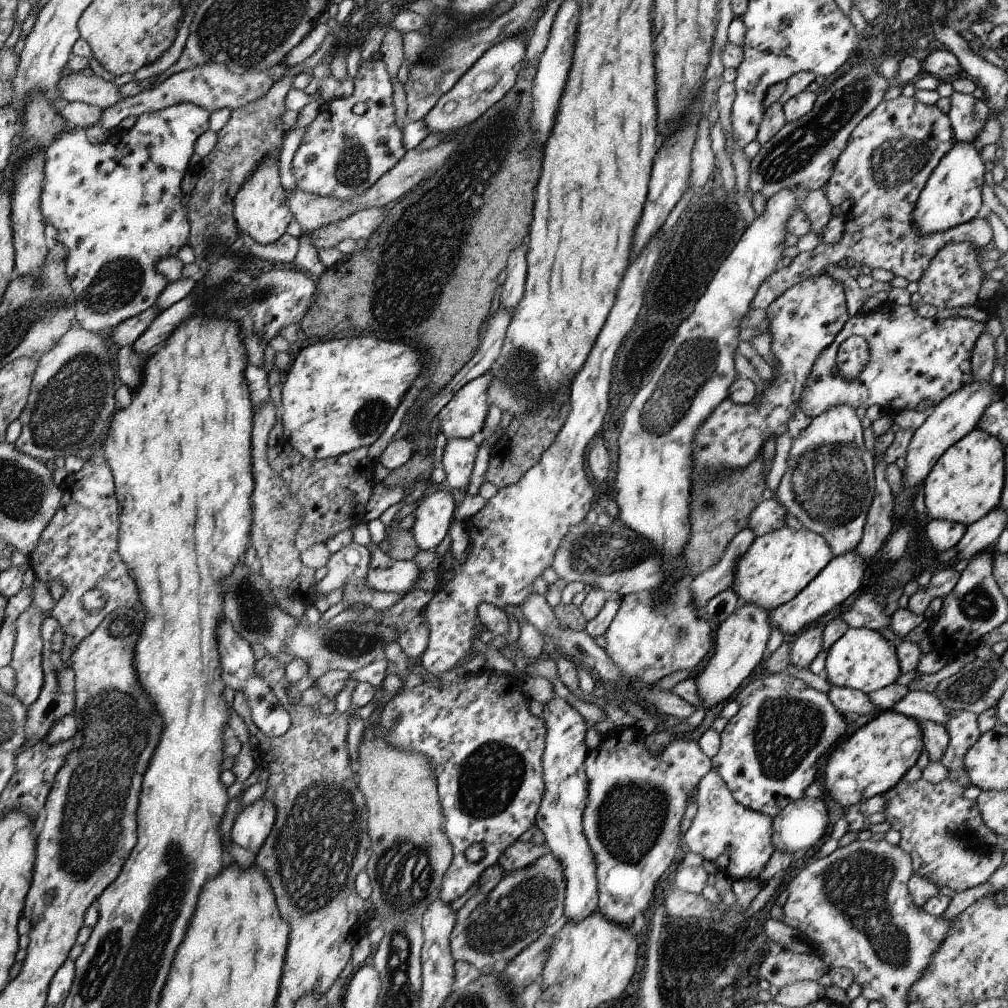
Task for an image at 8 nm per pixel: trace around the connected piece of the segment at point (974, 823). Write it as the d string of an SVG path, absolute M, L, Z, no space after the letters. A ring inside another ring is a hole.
M950 710L945 729L949 734L949 745L939 761L949 770L948 778L938 784L930 784L923 778L913 784L900 781L884 794L887 805L883 812L886 813L886 820L892 825L892 829L901 834L898 846L910 854L914 874L927 878L938 888L948 886L950 890L958 893L988 881L994 871L1003 864L1005 850L1002 848L1004 840L982 820L977 801L968 800L963 795L971 784L964 766L964 755L982 733L978 726L977 714L967 710Z

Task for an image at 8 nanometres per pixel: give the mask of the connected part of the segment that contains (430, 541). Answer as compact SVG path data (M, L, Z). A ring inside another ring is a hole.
M436 492L419 502L411 528L419 550L434 551L443 542L449 534L455 508L452 492Z

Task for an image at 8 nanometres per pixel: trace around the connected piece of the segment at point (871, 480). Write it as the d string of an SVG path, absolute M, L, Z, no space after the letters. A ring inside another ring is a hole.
M846 405L832 407L825 413L819 414L810 423L810 426L807 426L806 430L802 431L801 435L793 440L792 449L790 450L790 456L788 458L788 469L782 477L776 492L777 500L780 504L787 508L789 514L796 516L799 522L802 522L804 528L818 533L829 544L834 557L839 557L840 555L850 553L858 546L858 543L863 535L867 514L875 495L875 456L872 452L868 451L868 448L866 448L864 437L862 436L863 429L860 421L861 420L856 415L856 411Z

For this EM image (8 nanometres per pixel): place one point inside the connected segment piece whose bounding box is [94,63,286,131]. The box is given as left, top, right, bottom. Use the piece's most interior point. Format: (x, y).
(213, 87)

